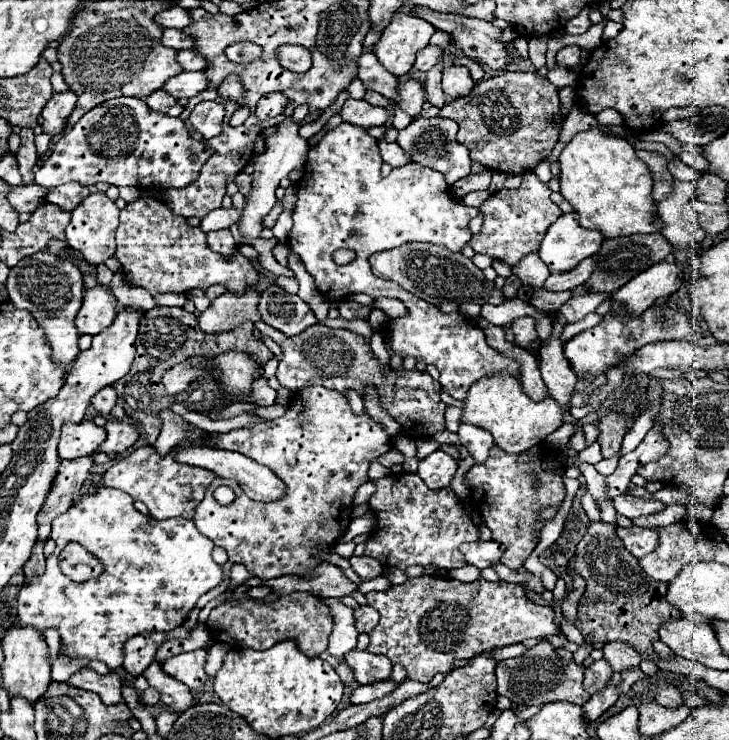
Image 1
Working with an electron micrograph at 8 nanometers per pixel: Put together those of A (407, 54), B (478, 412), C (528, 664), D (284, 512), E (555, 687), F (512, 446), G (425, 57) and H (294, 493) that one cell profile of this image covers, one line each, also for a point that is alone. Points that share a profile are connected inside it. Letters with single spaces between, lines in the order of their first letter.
A
B F
C E
D H
G

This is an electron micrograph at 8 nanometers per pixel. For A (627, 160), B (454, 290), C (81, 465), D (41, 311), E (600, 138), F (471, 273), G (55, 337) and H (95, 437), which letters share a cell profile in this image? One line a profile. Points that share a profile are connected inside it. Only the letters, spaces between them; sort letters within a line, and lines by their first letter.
A E
B F
C
D G
H

